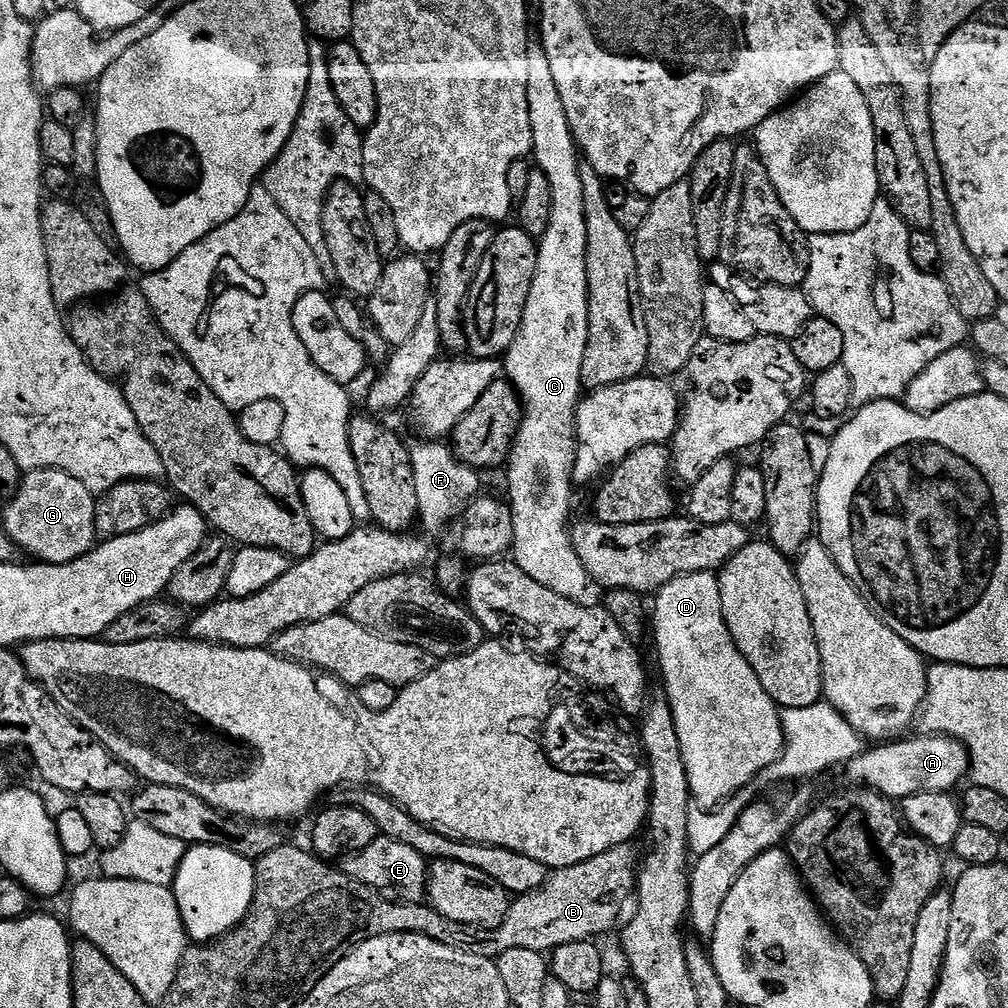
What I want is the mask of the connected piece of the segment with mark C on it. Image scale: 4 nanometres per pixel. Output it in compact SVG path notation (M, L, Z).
M532 42L528 45L528 57L526 58L526 102L530 102L530 130L532 131L532 151L531 155L536 156L534 159L535 167L540 168L546 174L546 178L550 182L550 226L546 226L546 234L539 237L538 251L540 257L536 263L536 273L534 274L534 282L530 290L530 298L526 302L526 310L522 314L522 322L518 334L514 338L514 342L509 346L506 355L502 360L502 368L506 373L507 379L511 380L513 388L520 395L522 401L522 415L520 418L520 429L516 432L516 439L512 442L512 451L508 453L506 461L506 469L508 468L508 496L507 503L512 510L514 518L514 538L512 539L511 555L514 557L514 563L522 569L526 574L530 574L530 578L534 578L534 582L542 582L542 586L546 586L550 590L554 590L554 594L562 594L562 598L570 598L571 600L580 600L583 592L590 588L590 577L588 571L582 566L582 562L578 558L578 554L572 545L572 533L570 531L570 521L572 516L572 488L574 489L574 481L572 471L576 465L576 408L582 399L582 362L586 354L586 342L588 341L588 271L586 270L586 206L584 205L584 191L582 190L582 178L580 177L580 166L582 163L581 153L576 146L576 139L570 130L570 118L566 118L566 106L562 106L562 94L558 94L558 85L554 80L554 70L551 69L550 58L544 45L539 42Z

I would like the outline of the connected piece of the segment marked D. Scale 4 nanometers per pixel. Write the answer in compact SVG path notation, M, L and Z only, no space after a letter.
M695 572L674 578L660 591L655 593L656 609L650 612L650 636L656 639L656 656L660 659L660 676L664 679L664 692L668 705L672 707L674 726L678 730L678 746L682 750L682 762L686 766L686 778L688 779L688 791L692 793L693 801L705 810L715 809L725 803L727 796L740 792L751 780L755 781L760 773L772 765L780 753L784 751L784 727L780 721L781 709L772 701L770 694L762 690L762 682L758 682L758 674L746 662L744 655L738 650L734 638L724 621L724 615L720 609L720 581L713 573Z

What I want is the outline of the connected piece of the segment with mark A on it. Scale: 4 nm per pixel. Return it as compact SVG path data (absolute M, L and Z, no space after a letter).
M919 734L913 740L908 738L896 738L891 742L881 743L879 746L872 746L872 749L861 751L859 756L847 761L848 776L851 783L856 786L867 786L876 792L882 793L893 802L903 802L910 794L919 792L952 792L955 784L960 779L967 777L970 772L970 761L968 749L960 741L952 736L943 734Z

